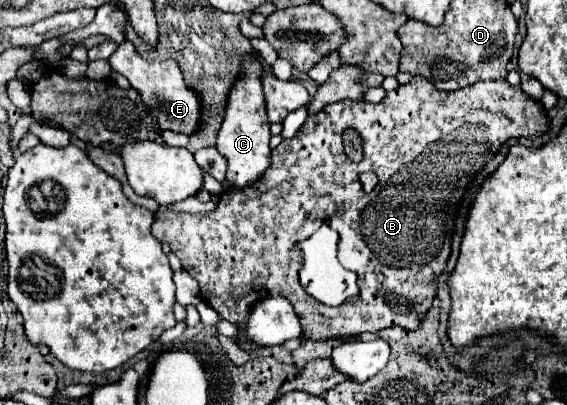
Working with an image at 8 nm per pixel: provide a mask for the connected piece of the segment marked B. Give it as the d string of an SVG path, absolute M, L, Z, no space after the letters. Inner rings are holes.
M413 77L411 83L407 85L399 85L395 91L389 91L385 95L385 99L377 105L367 103L367 101L341 101L341 103L333 103L329 107L323 107L323 111L319 111L313 117L307 117L307 121L303 123L303 127L299 129L299 133L293 139L285 139L277 145L277 149L271 151L271 165L269 171L265 171L265 175L261 175L261 183L257 183L257 187L245 187L245 191L225 191L217 203L217 207L207 213L207 215L177 215L171 211L163 211L163 213L155 213L155 223L153 223L153 235L161 241L167 243L171 247L171 251L179 257L179 261L183 263L183 269L199 283L201 289L201 299L211 305L221 319L237 325L239 329L247 327L249 321L249 311L253 309L253 305L261 299L273 297L273 295L285 295L285 299L289 299L289 303L293 305L293 309L297 311L299 319L301 319L301 327L303 327L303 339L339 339L339 337L357 337L361 333L377 333L381 329L387 327L403 327L407 331L417 329L421 317L427 313L427 309L431 307L431 301L435 297L435 287L437 287L437 275L445 269L445 263L449 259L449 251L451 251L451 231L453 231L453 211L457 207L457 201L461 199L461 191L457 191L455 183L459 177L471 179L485 163L487 159L499 151L501 143L505 143L511 137L539 137L543 133L549 131L549 123L547 117L543 113L543 107L539 105L539 101L531 99L529 95L525 95L521 91L521 87L513 87L509 85L505 79L503 81L477 81L475 85L457 89L457 91L439 91L435 89L433 83L429 83L425 77ZM345 129L355 129L363 141L363 161L353 163L345 153L343 153L343 145L341 145L341 137ZM363 171L373 171L379 177L377 187L367 195L361 189L361 181L359 175ZM321 215L323 219L329 215L331 219L331 227L339 233L339 247L341 247L341 259L345 265L349 265L351 271L355 271L359 275L359 295L355 299L349 299L347 303L341 303L341 307L325 307L323 303L317 303L313 297L309 297L305 293L305 289L301 287L299 282L299 269L301 269L302 253L297 243L307 239L319 225L321 225Z

